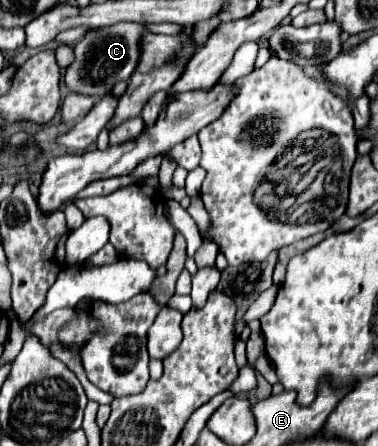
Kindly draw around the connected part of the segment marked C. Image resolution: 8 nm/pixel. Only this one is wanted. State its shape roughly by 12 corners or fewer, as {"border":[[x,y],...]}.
{"border":[[143,24],[85,34],[67,68],[67,88],[105,96],[129,80]]}

